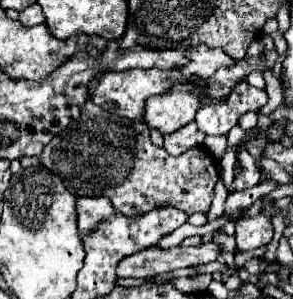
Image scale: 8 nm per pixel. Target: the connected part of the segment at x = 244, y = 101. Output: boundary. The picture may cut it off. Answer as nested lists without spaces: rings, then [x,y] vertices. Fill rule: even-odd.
[[[248,82],[238,84],[238,88],[234,88],[234,94],[228,96],[226,102],[206,104],[196,112],[197,127],[204,134],[228,134],[242,114],[246,114],[248,110],[260,110],[266,102],[268,94],[264,90],[258,90]]]

